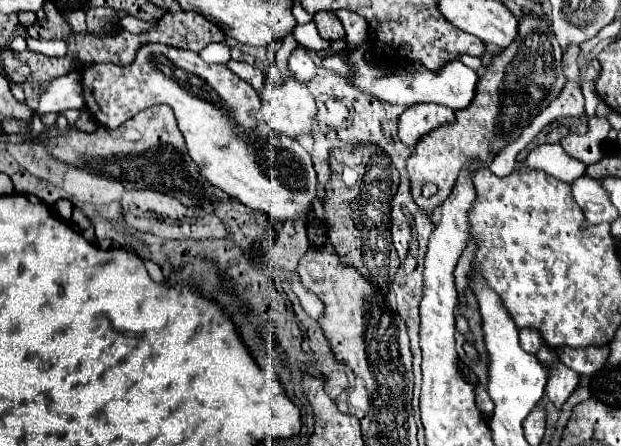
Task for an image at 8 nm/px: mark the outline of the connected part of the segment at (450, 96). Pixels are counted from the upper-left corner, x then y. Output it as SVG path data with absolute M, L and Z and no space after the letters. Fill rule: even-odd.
M348 46L344 52L344 60L348 66L348 84L358 88L360 92L368 94L370 100L388 102L388 104L396 104L396 106L412 106L418 102L436 102L436 104L460 110L460 108L466 108L474 98L478 74L458 60L446 62L440 70L428 70L420 62L412 62L408 66L386 72L369 60L365 52L368 50L364 46Z

